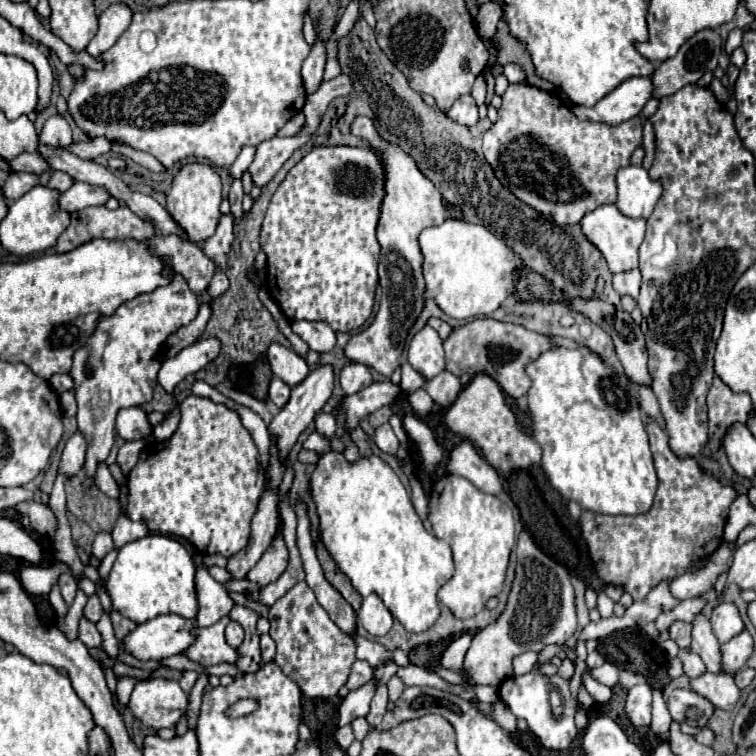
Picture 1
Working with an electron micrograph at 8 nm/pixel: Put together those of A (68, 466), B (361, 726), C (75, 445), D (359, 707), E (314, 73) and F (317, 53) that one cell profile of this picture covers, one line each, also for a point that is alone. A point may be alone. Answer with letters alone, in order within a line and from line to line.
A C
B
D
E F

